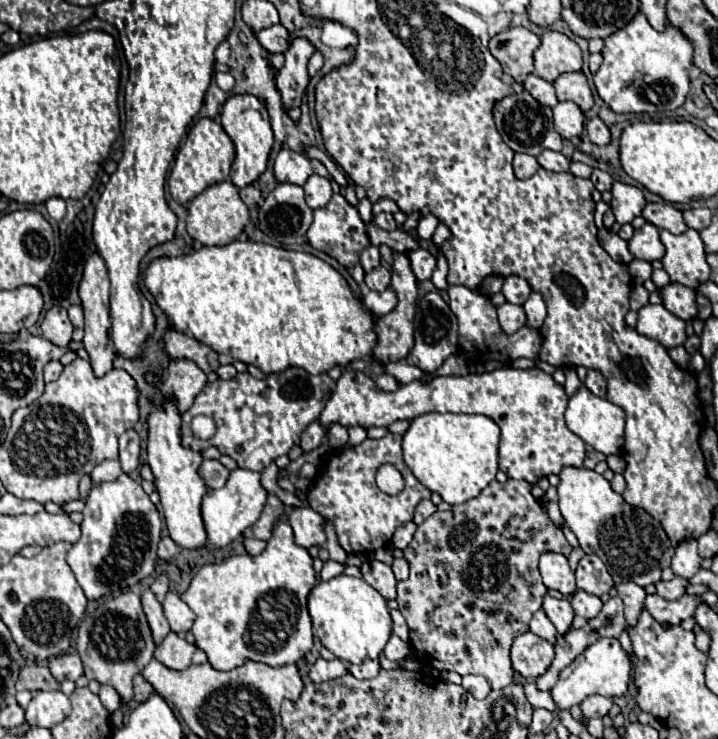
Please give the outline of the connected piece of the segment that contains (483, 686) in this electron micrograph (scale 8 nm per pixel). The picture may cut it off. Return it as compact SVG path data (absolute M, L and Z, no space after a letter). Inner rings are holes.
M463 676L463 688L469 690L477 700L487 698L487 694L491 692L491 686L483 676Z

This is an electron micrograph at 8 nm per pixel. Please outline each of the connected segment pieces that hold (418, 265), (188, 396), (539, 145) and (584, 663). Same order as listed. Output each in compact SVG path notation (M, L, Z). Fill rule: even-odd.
M419 248L419 250L411 252L409 258L411 258L411 268L413 268L413 274L417 276L417 280L431 280L435 262L437 262L435 256L429 250Z
M185 358L169 360L167 378L161 386L161 394L173 396L179 402L179 410L185 412L195 400L195 394L199 394L199 390L205 384L207 384L207 374L199 370L195 362Z
M527 90L519 94L511 94L499 100L493 108L493 116L497 122L497 130L503 136L505 144L515 152L525 152L531 156L539 156L543 150L561 150L561 136L553 128L553 112L547 106L541 106Z
M599 638L595 644L587 646L567 668L561 670L557 684L551 688L551 696L559 710L569 710L575 704L581 704L587 696L623 696L631 680L631 662L617 638Z

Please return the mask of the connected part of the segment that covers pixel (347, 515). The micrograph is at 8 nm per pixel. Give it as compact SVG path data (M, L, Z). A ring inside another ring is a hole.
M387 434L379 440L365 438L357 446L331 450L327 460L319 466L319 476L307 492L307 504L323 518L333 522L339 546L347 554L369 554L387 546L395 528L413 520L417 504L425 498L431 498L433 494L413 476L413 472L403 462L401 442L401 434ZM383 464L393 464L405 480L405 488L395 496L381 492L375 484L375 474Z

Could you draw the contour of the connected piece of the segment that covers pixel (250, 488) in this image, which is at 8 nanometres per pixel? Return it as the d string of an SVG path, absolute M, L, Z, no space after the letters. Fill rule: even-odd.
M237 468L231 472L227 484L219 490L211 490L203 500L203 522L207 526L207 548L223 548L233 542L245 528L255 524L267 504L267 490L261 484L261 474L253 470Z

